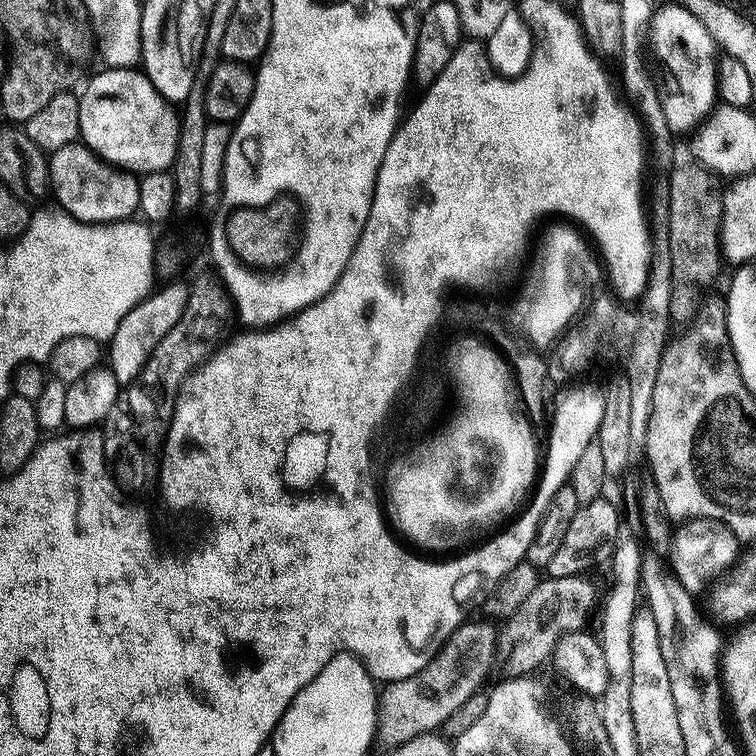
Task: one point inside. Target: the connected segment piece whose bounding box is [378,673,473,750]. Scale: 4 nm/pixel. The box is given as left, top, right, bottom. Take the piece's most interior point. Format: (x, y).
(406, 710)

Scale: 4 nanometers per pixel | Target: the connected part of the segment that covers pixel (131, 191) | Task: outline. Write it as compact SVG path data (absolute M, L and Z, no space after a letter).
M68 144L54 152L49 159L48 167L48 184L50 192L52 188L52 192L59 202L57 205L81 224L113 224L131 219L139 211L140 186L137 179L131 173L108 165L82 144Z

